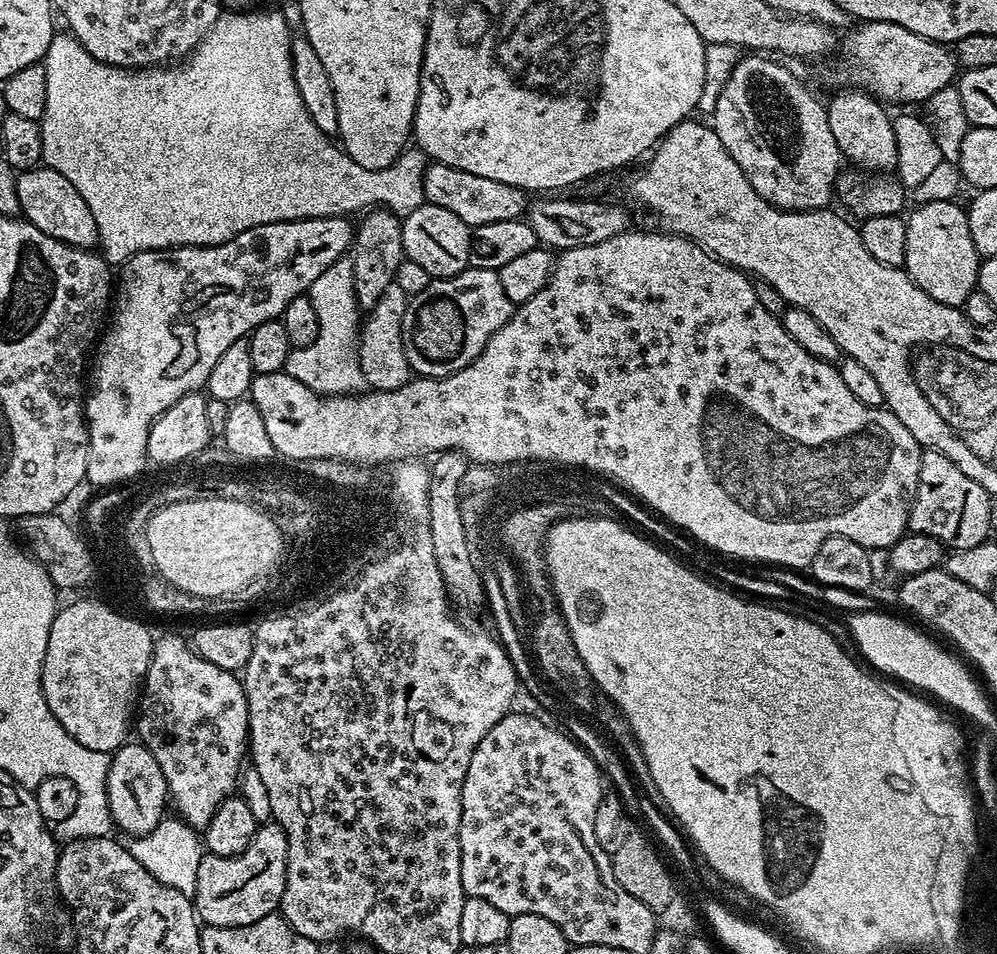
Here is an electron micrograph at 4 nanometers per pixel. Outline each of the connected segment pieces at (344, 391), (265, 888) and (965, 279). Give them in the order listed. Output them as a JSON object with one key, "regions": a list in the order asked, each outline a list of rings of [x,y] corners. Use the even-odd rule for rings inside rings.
{"regions":[[[[351,259],[334,262],[318,274],[318,279],[309,286],[307,296],[318,313],[318,338],[305,348],[293,348],[289,352],[283,371],[310,386],[321,396],[346,396],[356,394],[366,385],[366,377],[356,357],[358,333],[362,327],[362,309],[354,294],[354,266]]],[[[275,822],[259,825],[246,851],[237,856],[213,856],[204,854],[198,867],[197,888],[194,895],[197,917],[210,928],[233,928],[250,926],[258,918],[273,915],[280,907],[282,890],[286,886],[286,862],[288,861],[288,843],[286,834]]],[[[947,200],[946,202],[926,202],[917,203],[916,209],[912,213],[909,211],[906,216],[906,258],[902,265],[910,279],[934,302],[942,302],[951,308],[963,309],[966,298],[977,291],[978,285],[976,279],[980,273],[981,257],[978,250],[974,250],[974,238],[970,238],[970,222],[968,213],[963,207],[959,208],[956,200]]]]}

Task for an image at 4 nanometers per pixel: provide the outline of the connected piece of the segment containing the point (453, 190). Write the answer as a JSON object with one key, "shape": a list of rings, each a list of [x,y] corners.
{"shape":[[[435,162],[429,163],[424,169],[423,192],[427,203],[450,210],[469,228],[491,222],[521,219],[527,213],[530,204],[529,195],[523,188],[509,186],[506,182],[495,181],[494,178],[479,177],[478,174],[467,173],[458,167]]]}

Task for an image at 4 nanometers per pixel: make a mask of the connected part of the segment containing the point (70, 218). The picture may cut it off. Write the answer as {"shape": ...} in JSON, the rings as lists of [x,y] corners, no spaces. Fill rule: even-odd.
{"shape":[[[47,166],[31,168],[28,172],[17,175],[16,185],[20,216],[34,226],[38,226],[42,234],[50,234],[50,238],[58,238],[58,242],[66,242],[75,248],[92,250],[99,245],[98,222],[94,222],[94,214],[90,214],[90,206],[86,206],[82,194],[74,190],[74,182],[62,178],[58,170]]]}

